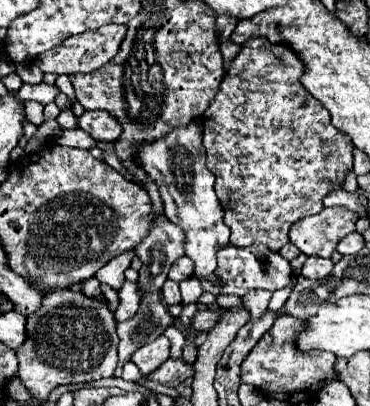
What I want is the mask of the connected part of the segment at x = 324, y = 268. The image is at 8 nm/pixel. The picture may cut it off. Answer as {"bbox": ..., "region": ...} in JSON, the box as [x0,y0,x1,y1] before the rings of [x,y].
{"bbox":[301,256,333,280],"region":[[[309,256],[307,262],[301,268],[301,276],[303,278],[311,278],[311,280],[321,280],[321,278],[329,276],[331,270],[333,270],[333,262],[329,258]]]}

